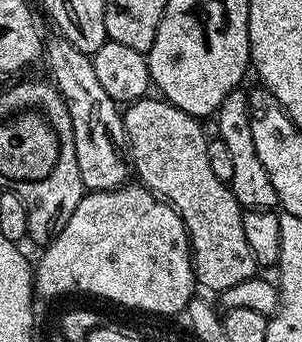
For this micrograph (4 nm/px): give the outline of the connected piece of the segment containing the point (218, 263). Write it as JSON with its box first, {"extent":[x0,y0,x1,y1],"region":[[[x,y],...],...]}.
{"extent":[123,95,259,291],"region":[[[153,95],[132,102],[123,116],[132,172],[140,184],[168,201],[183,219],[185,230],[189,232],[196,280],[220,291],[254,277],[259,266],[253,248],[247,243],[247,235],[243,235],[241,204],[228,184],[215,179],[215,171],[211,171],[207,159],[210,140],[204,137],[201,121],[179,111],[170,101]]]}

